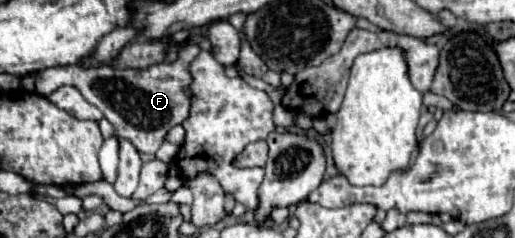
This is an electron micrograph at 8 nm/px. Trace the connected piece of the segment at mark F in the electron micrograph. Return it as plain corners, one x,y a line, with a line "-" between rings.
184,46
176,62
154,64
146,70
118,70
110,64
86,68
80,62
74,66
54,66
38,74
38,94
48,96
60,86
78,88
80,94
112,122
116,136
130,140
140,154
154,154
164,142
164,134
188,118
190,100
184,88
190,84
188,64
198,52
198,46

